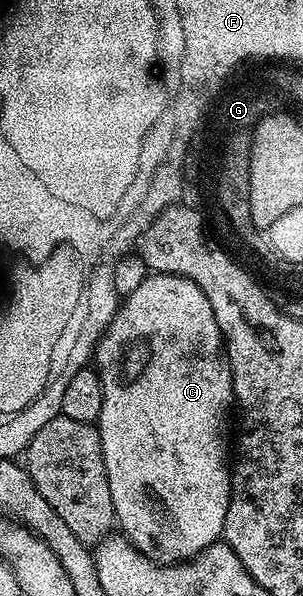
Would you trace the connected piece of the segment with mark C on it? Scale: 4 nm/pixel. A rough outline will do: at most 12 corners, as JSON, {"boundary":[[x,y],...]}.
{"boundary":[[148,273],[93,355],[115,520],[157,564],[223,537],[217,316]]}

